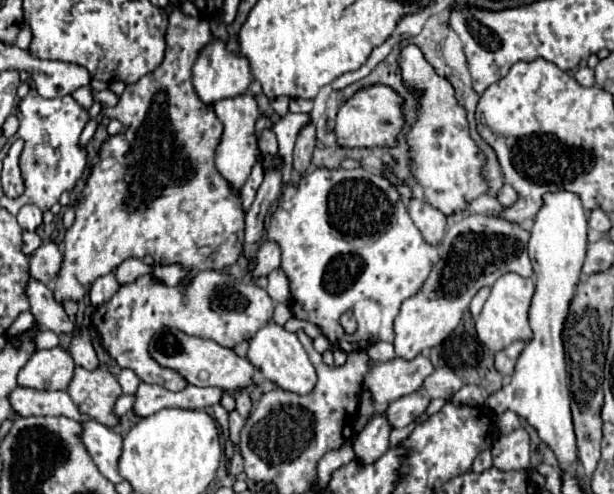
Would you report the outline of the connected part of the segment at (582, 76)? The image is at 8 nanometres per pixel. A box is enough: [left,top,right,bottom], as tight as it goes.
[575,67,595,87]

